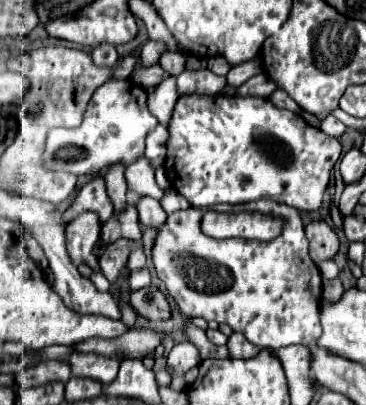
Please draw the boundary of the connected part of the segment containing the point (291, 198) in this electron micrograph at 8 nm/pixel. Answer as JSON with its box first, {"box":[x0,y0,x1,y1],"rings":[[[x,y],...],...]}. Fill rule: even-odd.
{"box":[164,93,342,211],"rings":[[[218,93],[218,95],[182,95],[178,101],[176,101],[176,107],[174,107],[174,113],[172,113],[172,119],[168,123],[168,141],[166,141],[166,163],[164,163],[164,169],[166,169],[166,175],[170,179],[170,185],[180,193],[184,195],[190,205],[194,207],[210,207],[210,205],[216,205],[216,203],[230,203],[230,205],[236,205],[236,203],[248,203],[248,201],[254,201],[254,199],[274,199],[274,201],[280,201],[280,203],[286,203],[286,205],[292,205],[300,211],[316,211],[322,203],[322,197],[324,197],[324,191],[328,187],[328,181],[330,181],[330,171],[334,169],[336,161],[340,159],[340,153],[342,153],[342,147],[338,143],[338,139],[332,139],[328,135],[324,135],[320,129],[314,129],[310,127],[300,115],[292,113],[292,111],[286,111],[286,109],[276,109],[268,99],[262,99],[262,97],[236,97],[236,95],[224,95],[224,93]]]}

